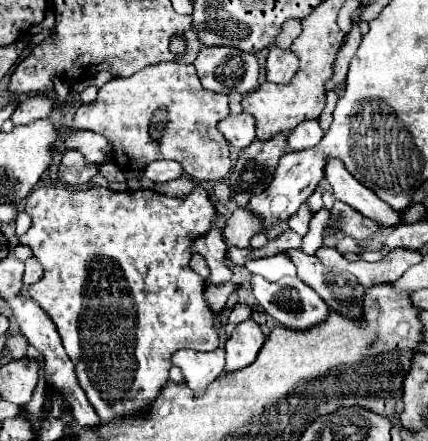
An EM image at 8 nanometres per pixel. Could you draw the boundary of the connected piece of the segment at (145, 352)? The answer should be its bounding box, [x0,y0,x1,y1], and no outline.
[20,185,220,423]

